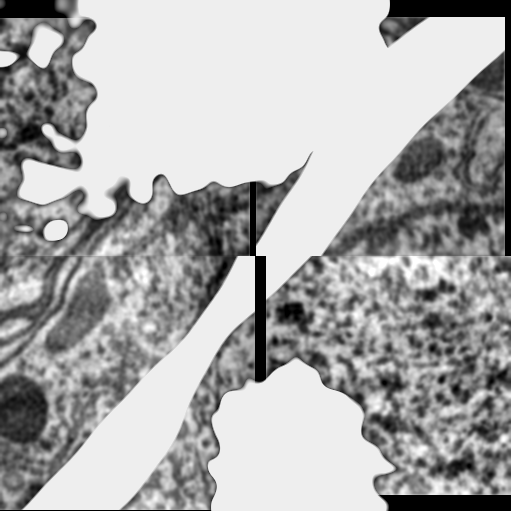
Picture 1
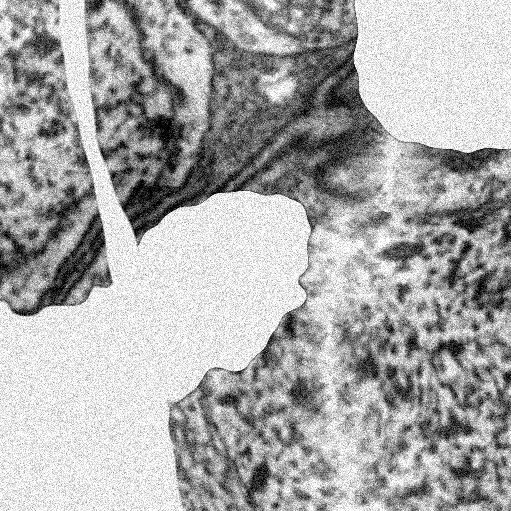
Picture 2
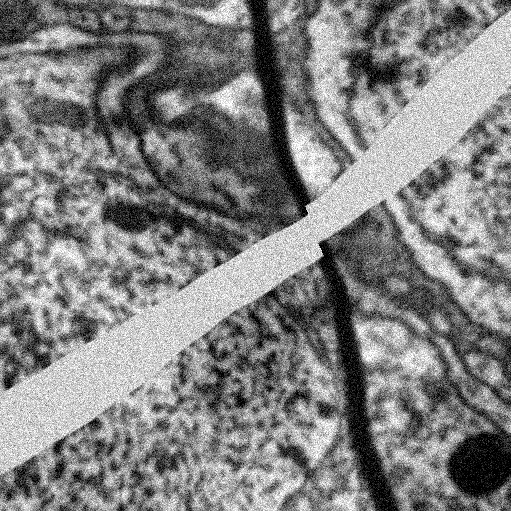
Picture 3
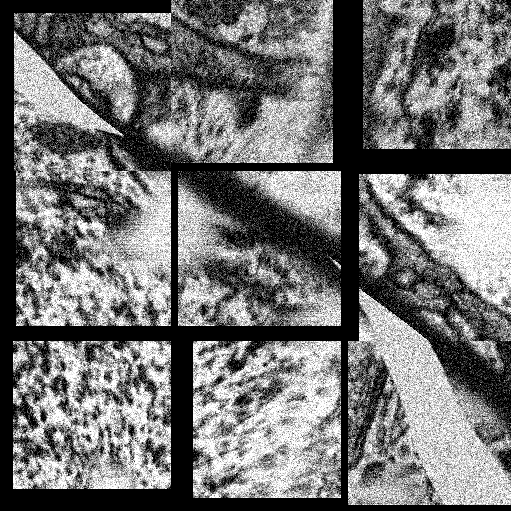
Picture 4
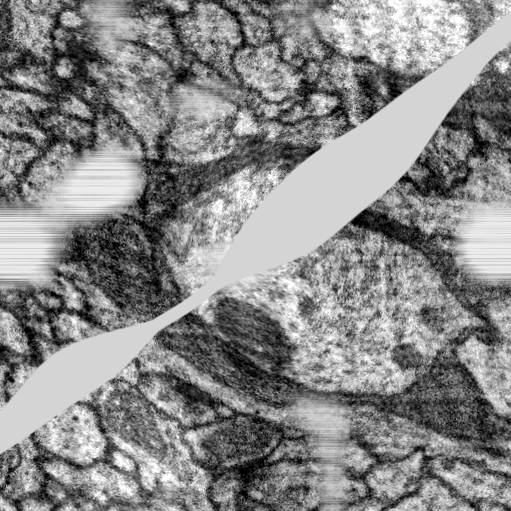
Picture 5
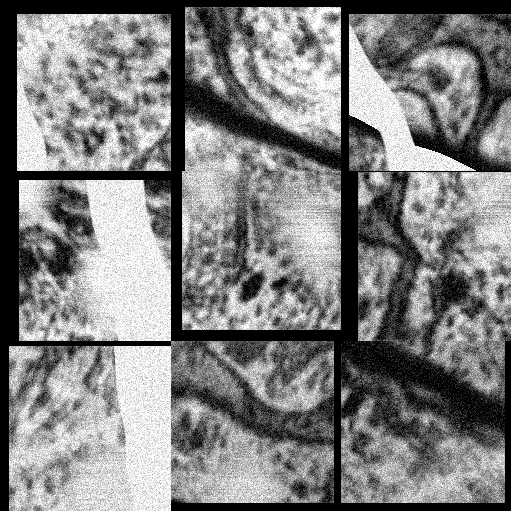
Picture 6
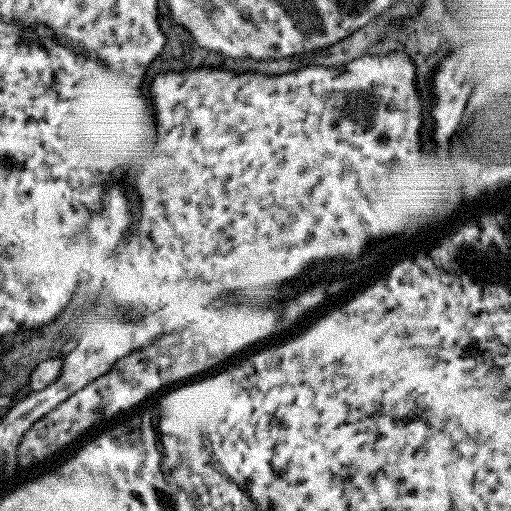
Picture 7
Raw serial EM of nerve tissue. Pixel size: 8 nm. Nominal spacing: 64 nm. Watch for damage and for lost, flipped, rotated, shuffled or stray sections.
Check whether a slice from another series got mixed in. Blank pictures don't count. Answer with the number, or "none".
5

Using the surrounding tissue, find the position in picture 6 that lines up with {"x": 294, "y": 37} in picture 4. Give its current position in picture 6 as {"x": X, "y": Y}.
{"x": 281, "y": 393}

